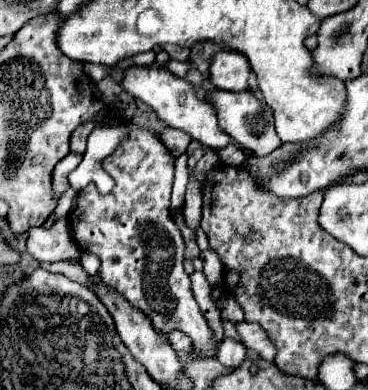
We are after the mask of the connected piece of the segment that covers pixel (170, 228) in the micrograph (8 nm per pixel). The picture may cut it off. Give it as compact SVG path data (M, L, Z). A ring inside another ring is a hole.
M132 119L126 121L128 135L120 147L112 155L104 159L106 173L116 181L114 189L108 195L100 195L96 185L84 187L84 191L78 193L76 209L70 213L70 225L74 229L76 243L82 251L96 253L102 259L98 279L118 289L134 307L144 311L158 331L172 331L180 329L194 341L194 349L200 353L200 357L208 359L214 357L218 351L218 343L212 339L212 331L200 313L200 307L192 295L190 289L190 275L184 271L184 239L180 235L180 229L172 221L170 213L170 193L172 193L172 181L174 181L174 157L160 141L158 133L142 127L134 127Z

